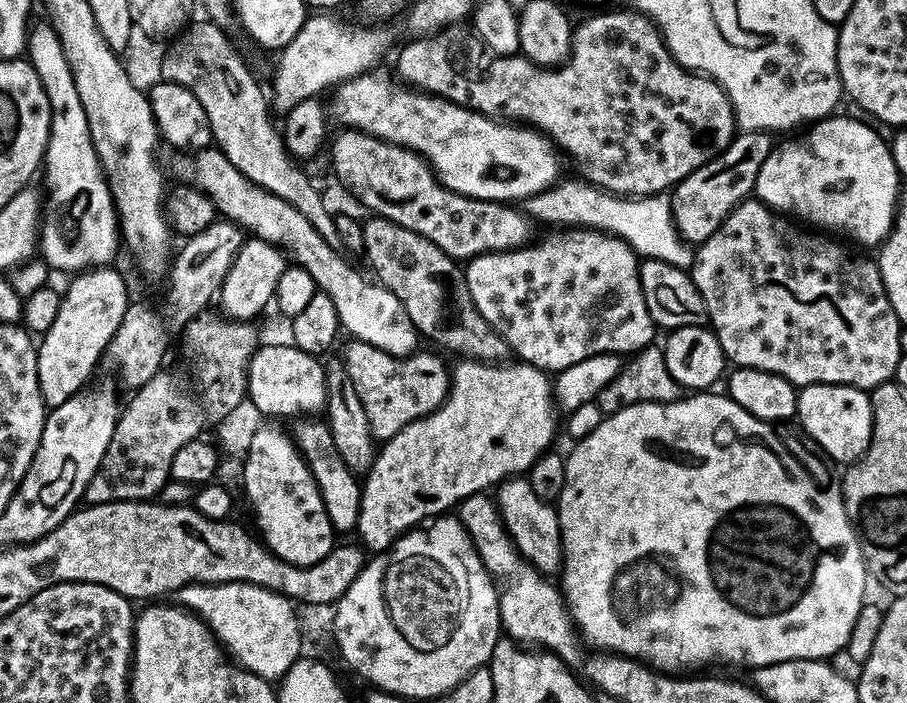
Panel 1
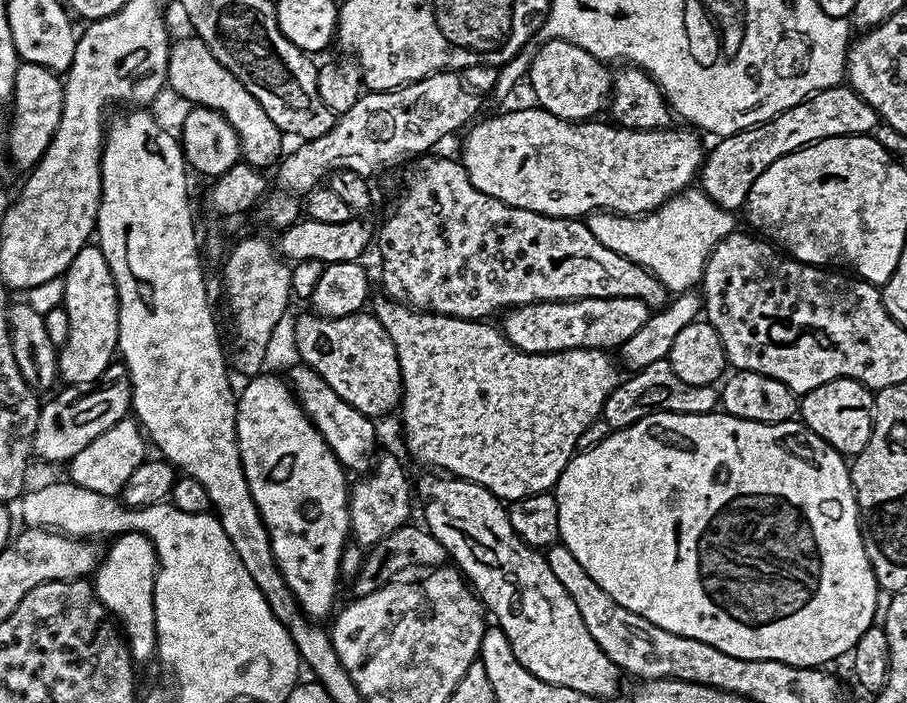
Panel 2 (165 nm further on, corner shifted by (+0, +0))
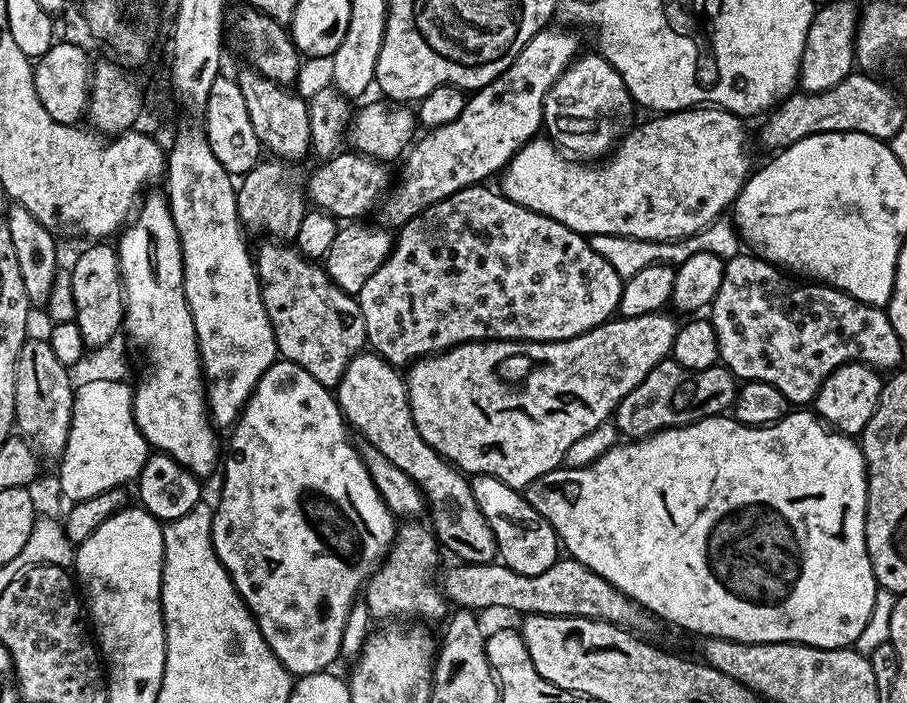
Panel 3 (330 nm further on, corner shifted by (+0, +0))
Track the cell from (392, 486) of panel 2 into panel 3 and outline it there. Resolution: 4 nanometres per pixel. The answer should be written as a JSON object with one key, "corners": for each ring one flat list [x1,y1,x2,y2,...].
{"corners":[[420,522,401,523,384,563,377,568,363,589,362,599,368,604,373,621,388,620,391,616,401,616,404,619,401,621,404,622,411,621,408,620,411,616,417,616,420,620,443,621,449,615,450,604,441,585,437,583,438,572,436,576,435,568,435,564,440,560,442,545,435,535,425,528]]}

